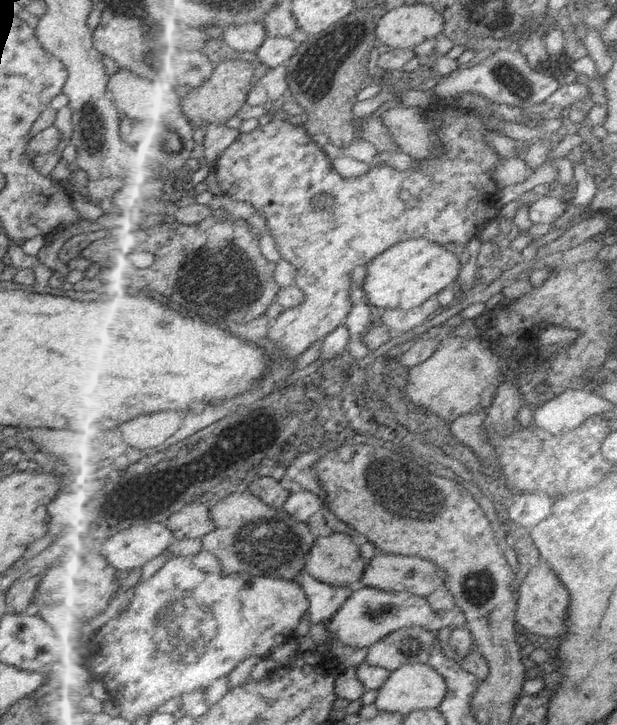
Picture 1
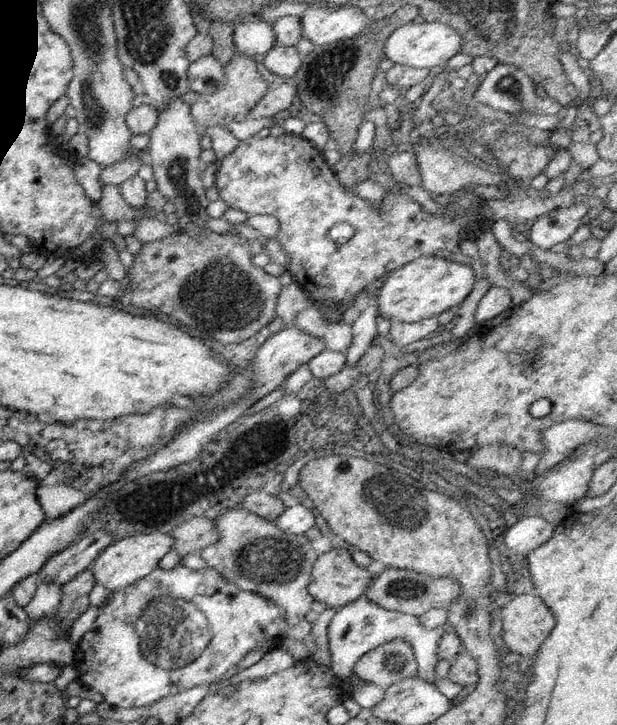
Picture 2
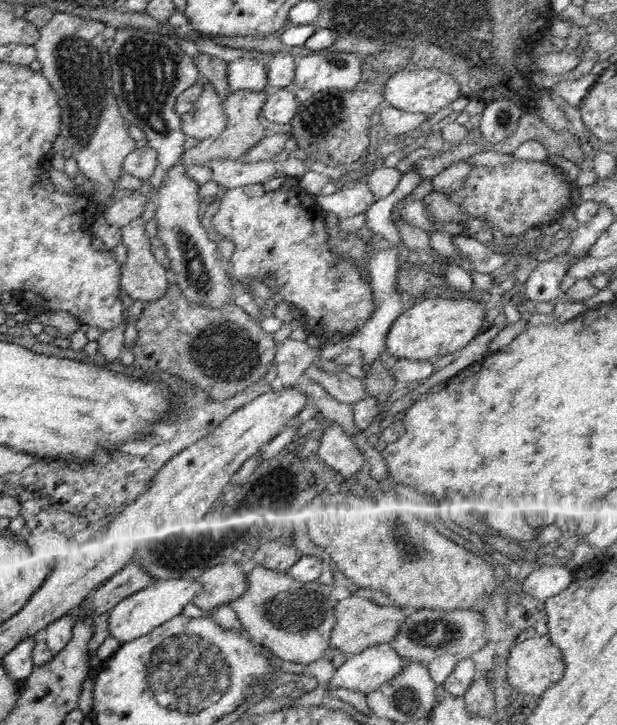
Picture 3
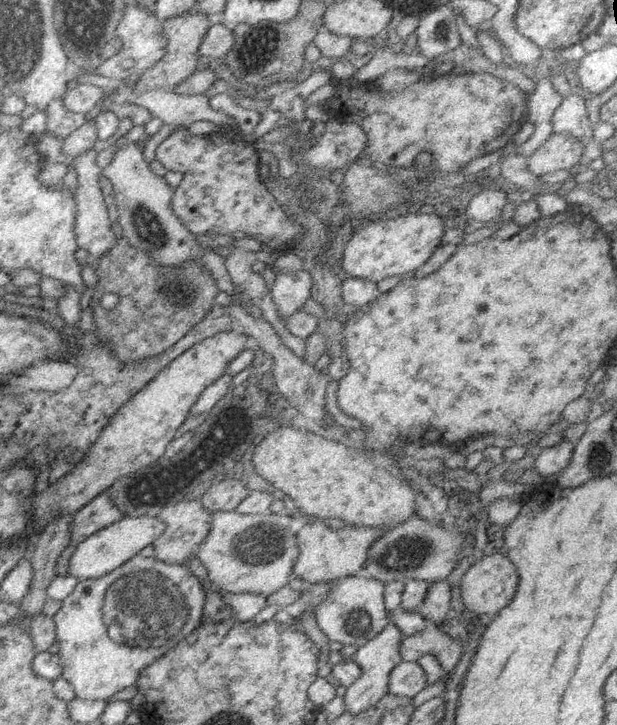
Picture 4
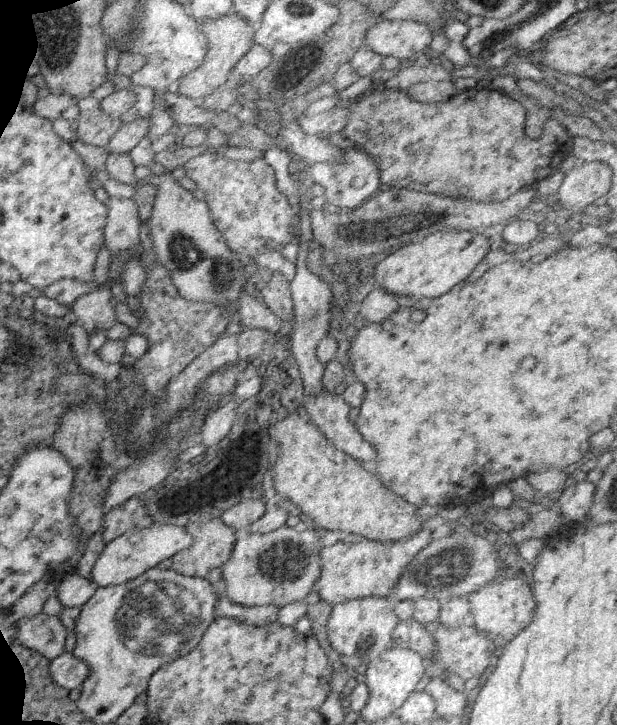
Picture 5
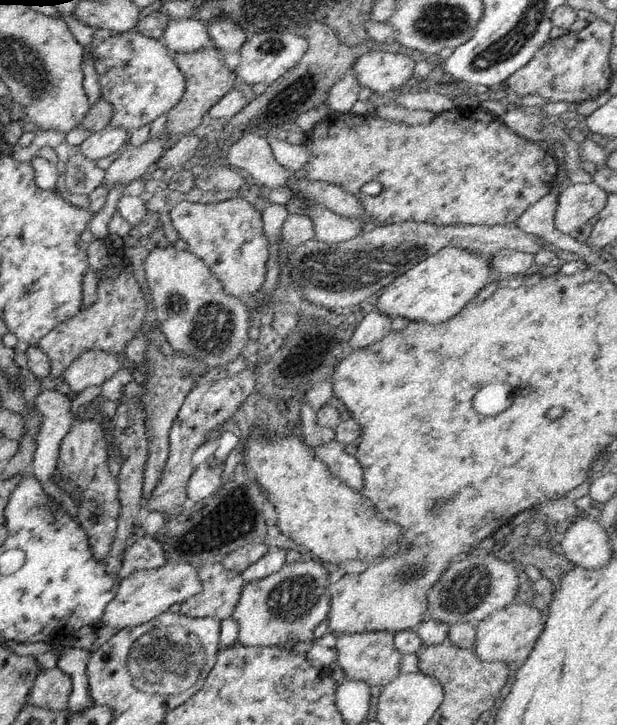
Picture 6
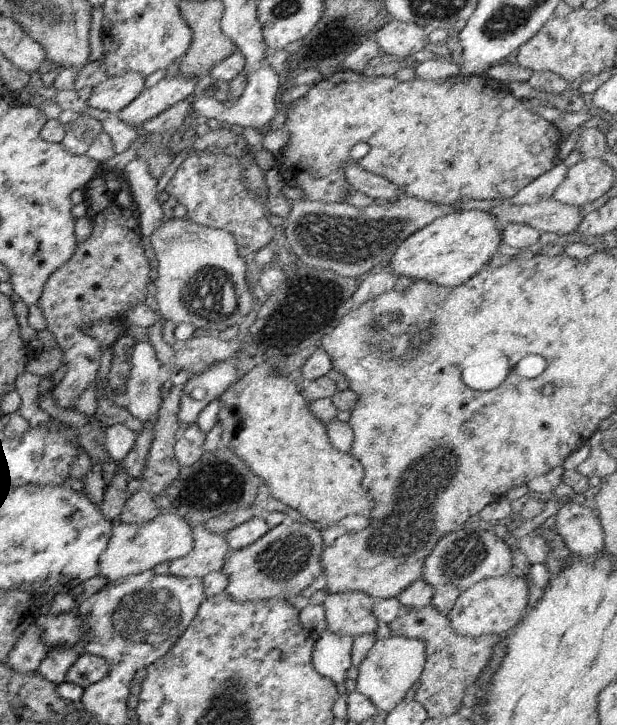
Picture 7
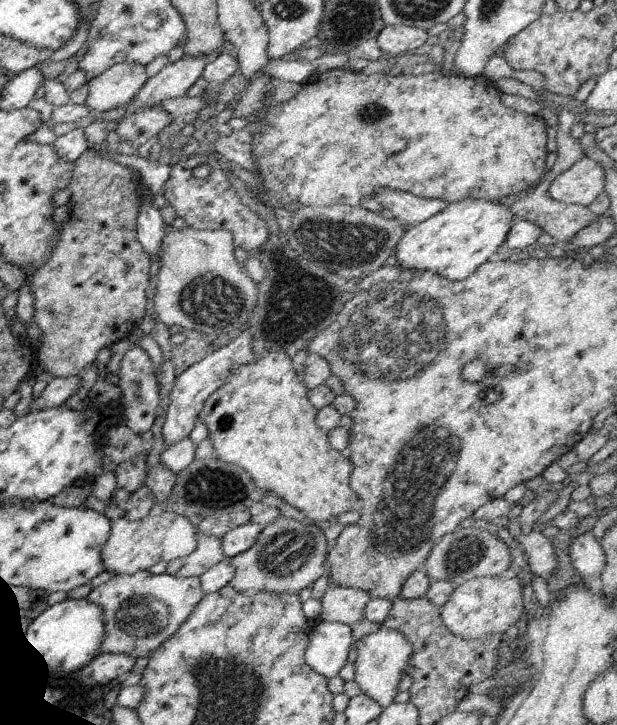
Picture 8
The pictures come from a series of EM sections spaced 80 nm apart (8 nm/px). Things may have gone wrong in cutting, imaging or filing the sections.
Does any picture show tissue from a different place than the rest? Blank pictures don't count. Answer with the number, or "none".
none

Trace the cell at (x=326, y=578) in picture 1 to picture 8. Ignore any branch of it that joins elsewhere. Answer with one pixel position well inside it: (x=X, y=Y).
(x=427, y=450)

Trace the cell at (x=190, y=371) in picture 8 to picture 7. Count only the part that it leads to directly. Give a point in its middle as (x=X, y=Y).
(x=202, y=388)

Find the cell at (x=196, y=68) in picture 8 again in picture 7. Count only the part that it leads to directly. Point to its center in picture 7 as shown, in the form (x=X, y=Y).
(x=170, y=91)

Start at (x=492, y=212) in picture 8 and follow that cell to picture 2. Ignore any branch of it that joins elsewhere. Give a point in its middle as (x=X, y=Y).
(x=427, y=286)

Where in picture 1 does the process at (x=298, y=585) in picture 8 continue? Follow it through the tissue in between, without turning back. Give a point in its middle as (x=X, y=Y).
(x=249, y=538)

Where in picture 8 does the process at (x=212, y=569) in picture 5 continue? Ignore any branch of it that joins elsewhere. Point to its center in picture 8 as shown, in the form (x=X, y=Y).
(x=208, y=554)

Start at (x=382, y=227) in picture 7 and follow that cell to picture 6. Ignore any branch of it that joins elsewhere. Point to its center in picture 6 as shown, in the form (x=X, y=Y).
(x=336, y=275)

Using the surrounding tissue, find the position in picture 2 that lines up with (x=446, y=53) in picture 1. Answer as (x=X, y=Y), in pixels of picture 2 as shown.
(x=460, y=70)

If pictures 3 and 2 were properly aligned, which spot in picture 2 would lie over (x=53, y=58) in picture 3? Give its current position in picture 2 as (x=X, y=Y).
(x=53, y=9)

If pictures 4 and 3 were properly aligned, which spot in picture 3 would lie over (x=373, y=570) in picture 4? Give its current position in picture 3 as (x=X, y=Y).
(x=412, y=644)

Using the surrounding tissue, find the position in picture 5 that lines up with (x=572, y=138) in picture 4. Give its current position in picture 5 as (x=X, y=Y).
(x=610, y=168)

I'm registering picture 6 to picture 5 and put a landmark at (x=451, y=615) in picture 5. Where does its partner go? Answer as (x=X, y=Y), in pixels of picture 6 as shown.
(x=464, y=644)

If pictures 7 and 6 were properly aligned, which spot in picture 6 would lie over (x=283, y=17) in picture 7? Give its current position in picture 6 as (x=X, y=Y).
(x=266, y=55)

